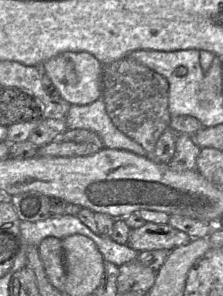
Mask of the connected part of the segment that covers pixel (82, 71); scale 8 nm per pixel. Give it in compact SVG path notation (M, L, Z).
M63 52L50 58L41 65L54 86L59 90L60 97L71 105L88 105L102 94L102 76L104 65L88 52Z

